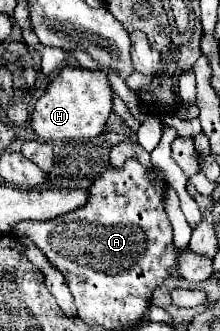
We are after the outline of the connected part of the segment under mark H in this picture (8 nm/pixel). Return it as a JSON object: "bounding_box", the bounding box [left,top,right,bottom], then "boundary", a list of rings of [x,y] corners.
{"bounding_box":[32,66,112,140],"boundary":[[[64,66],[54,82],[48,84],[46,92],[38,98],[32,114],[32,128],[40,140],[86,140],[94,138],[104,130],[104,124],[112,112],[112,86],[104,72]]]}

